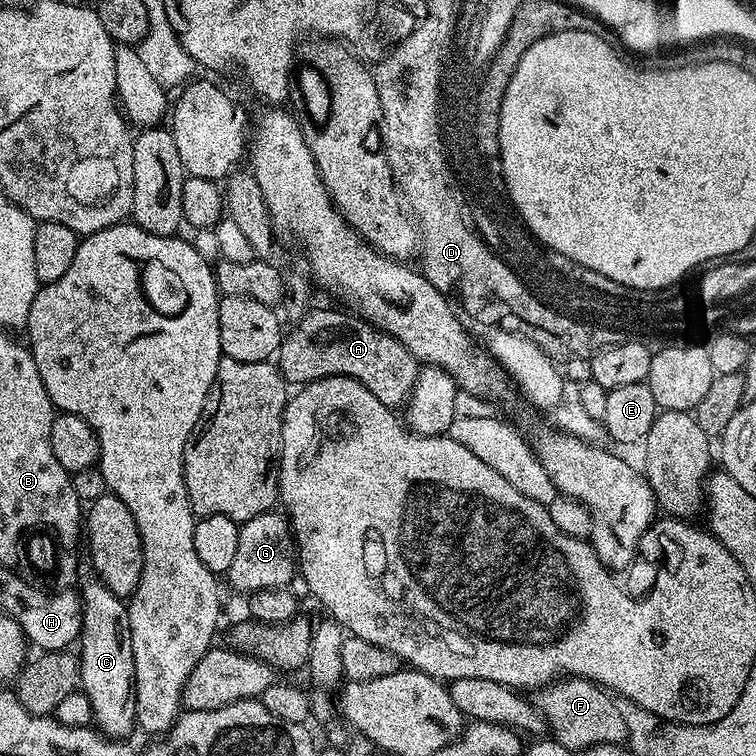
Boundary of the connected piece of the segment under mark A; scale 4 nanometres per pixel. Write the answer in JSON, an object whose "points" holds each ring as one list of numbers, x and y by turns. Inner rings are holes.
{"points":[[312,310,305,311,295,321,296,329,289,331,280,344,278,367,289,385,312,384,327,376,349,376,362,382,387,408,396,410,408,403,422,368,402,342,347,311]]}

